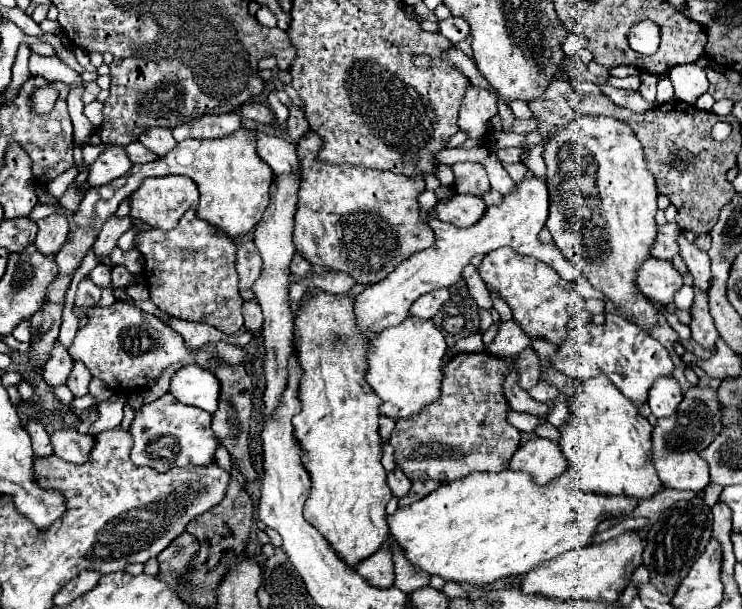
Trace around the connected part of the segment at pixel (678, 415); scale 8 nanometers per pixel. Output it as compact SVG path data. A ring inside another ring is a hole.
M689 386L683 392L683 400L675 414L667 418L659 418L653 426L651 438L651 458L657 470L663 488L675 490L693 490L701 492L709 484L709 468L705 460L699 456L699 450L707 448L717 432L723 430L723 404L717 392L709 386Z

